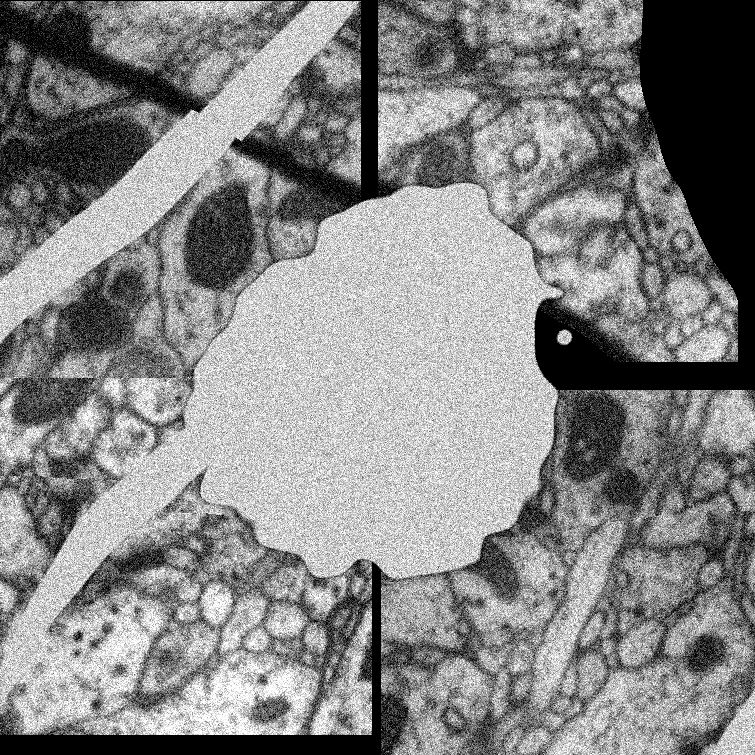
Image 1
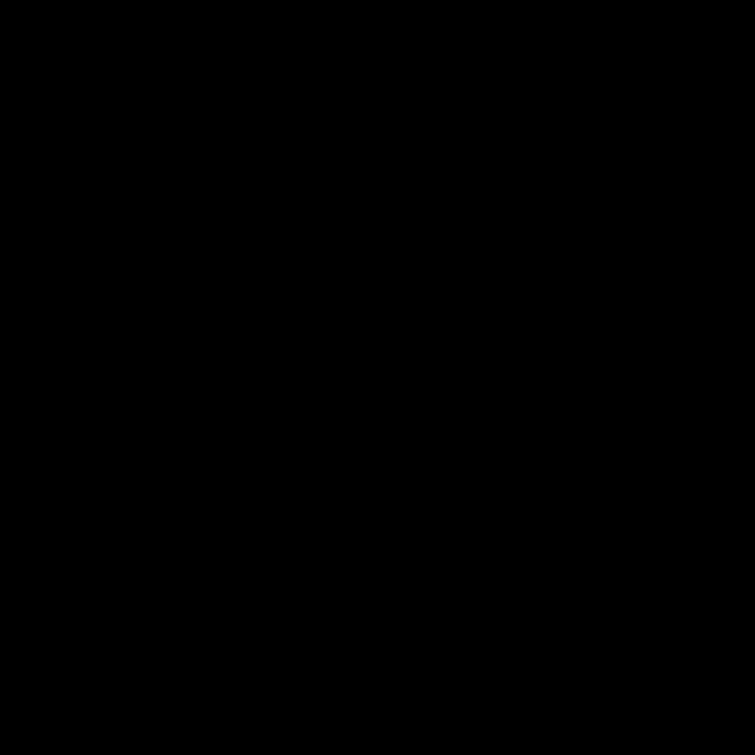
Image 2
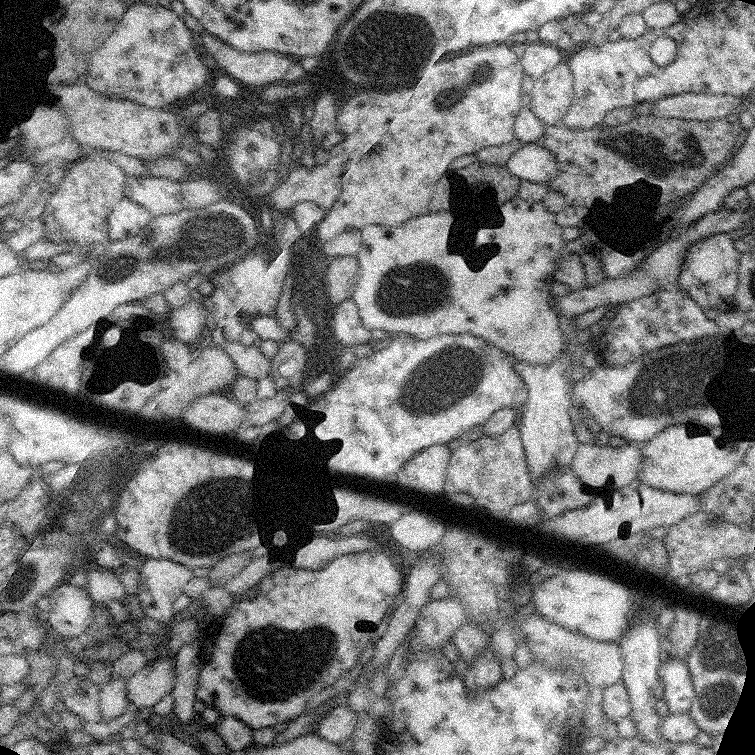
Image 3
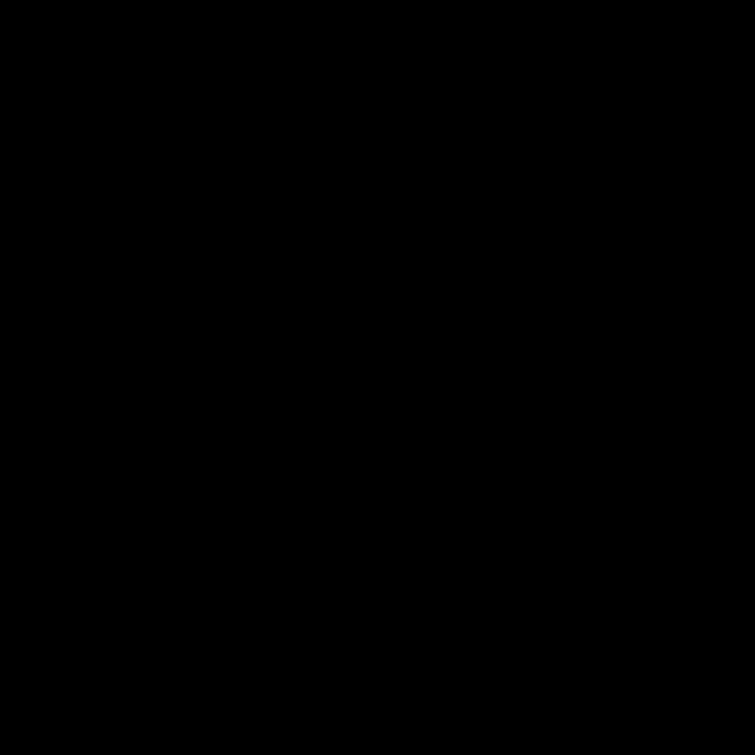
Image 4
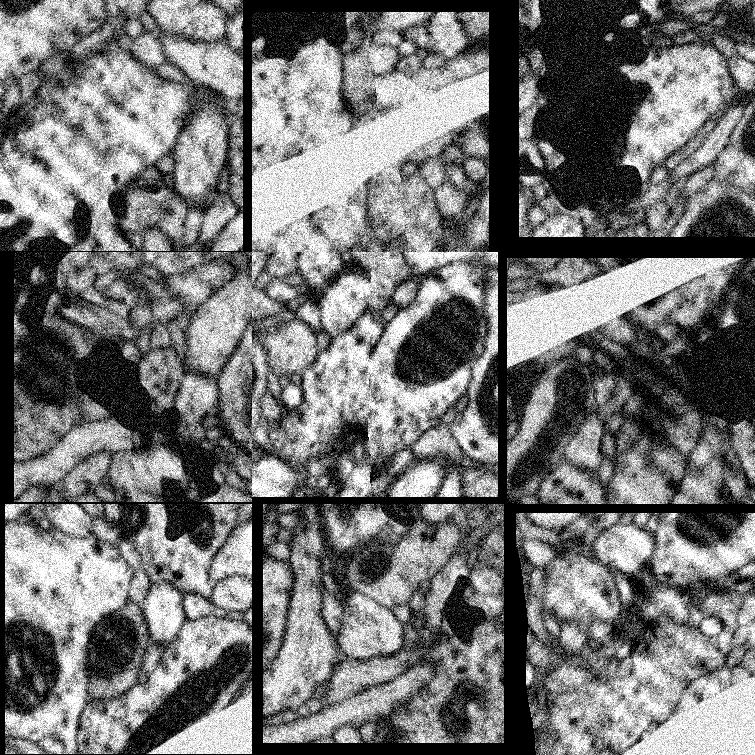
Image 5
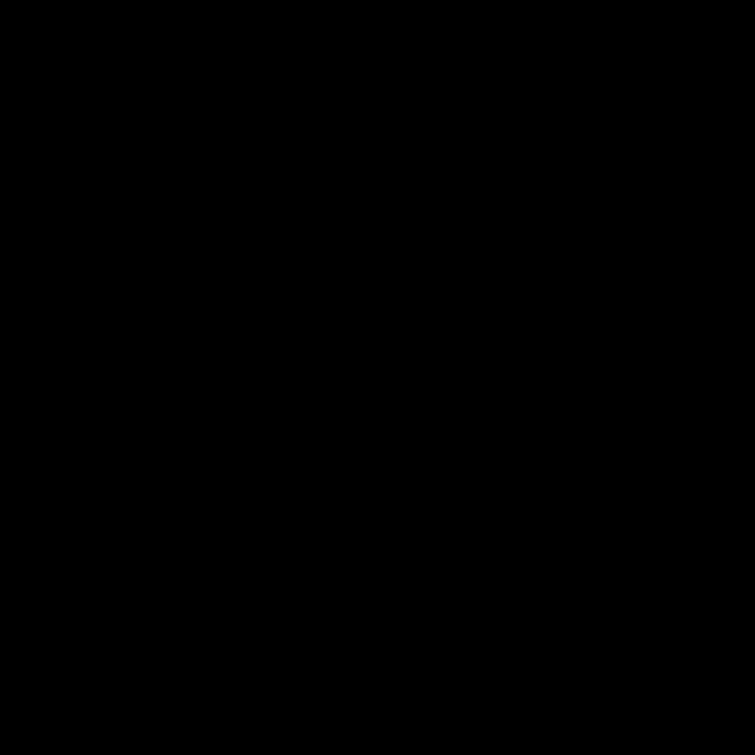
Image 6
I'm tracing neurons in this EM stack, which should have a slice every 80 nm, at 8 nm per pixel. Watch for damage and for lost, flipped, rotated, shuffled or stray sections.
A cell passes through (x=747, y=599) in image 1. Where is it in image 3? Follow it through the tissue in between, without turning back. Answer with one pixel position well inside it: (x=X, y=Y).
(x=548, y=441)

